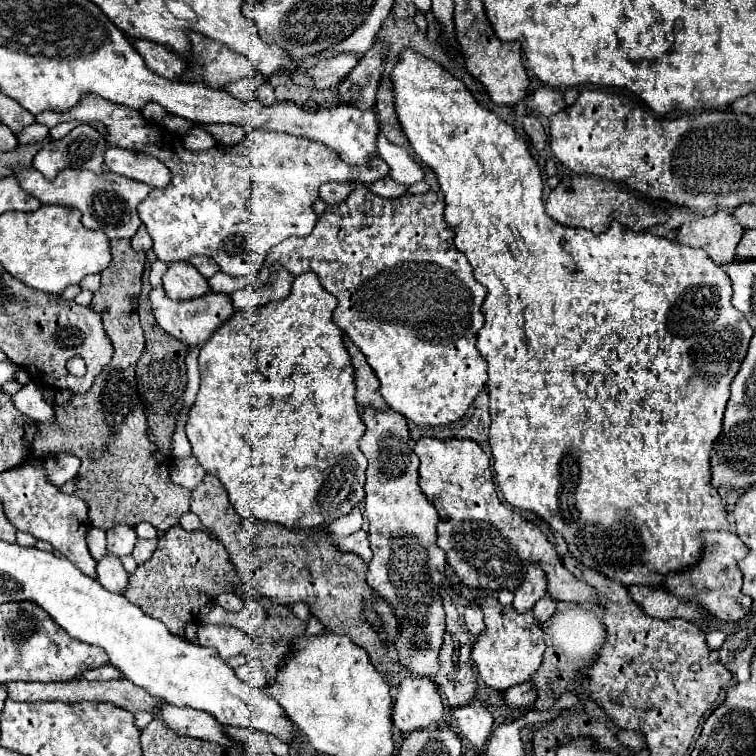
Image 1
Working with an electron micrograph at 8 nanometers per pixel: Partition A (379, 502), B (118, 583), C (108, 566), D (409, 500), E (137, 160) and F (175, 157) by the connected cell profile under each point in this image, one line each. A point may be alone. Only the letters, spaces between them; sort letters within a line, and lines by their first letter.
A D
B C
E
F

